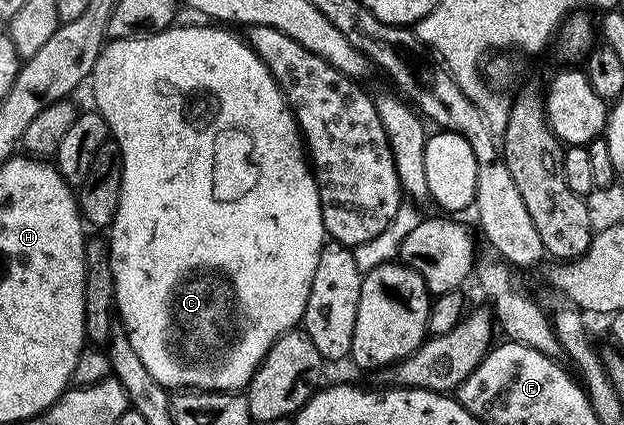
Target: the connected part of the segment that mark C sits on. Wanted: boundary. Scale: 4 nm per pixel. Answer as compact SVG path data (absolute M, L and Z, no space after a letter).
M172 24L156 34L108 41L91 70L89 87L95 97L94 109L105 120L110 137L118 144L123 163L117 216L109 227L115 308L118 321L127 331L129 344L133 344L133 352L141 356L141 364L145 364L149 376L153 376L157 384L166 386L171 392L184 388L239 392L251 381L271 345L286 330L296 329L302 323L313 272L317 272L317 260L325 241L319 186L305 153L299 123L291 113L287 97L276 84L269 68L265 68L246 41L231 31L234 29L219 24L179 25Z

